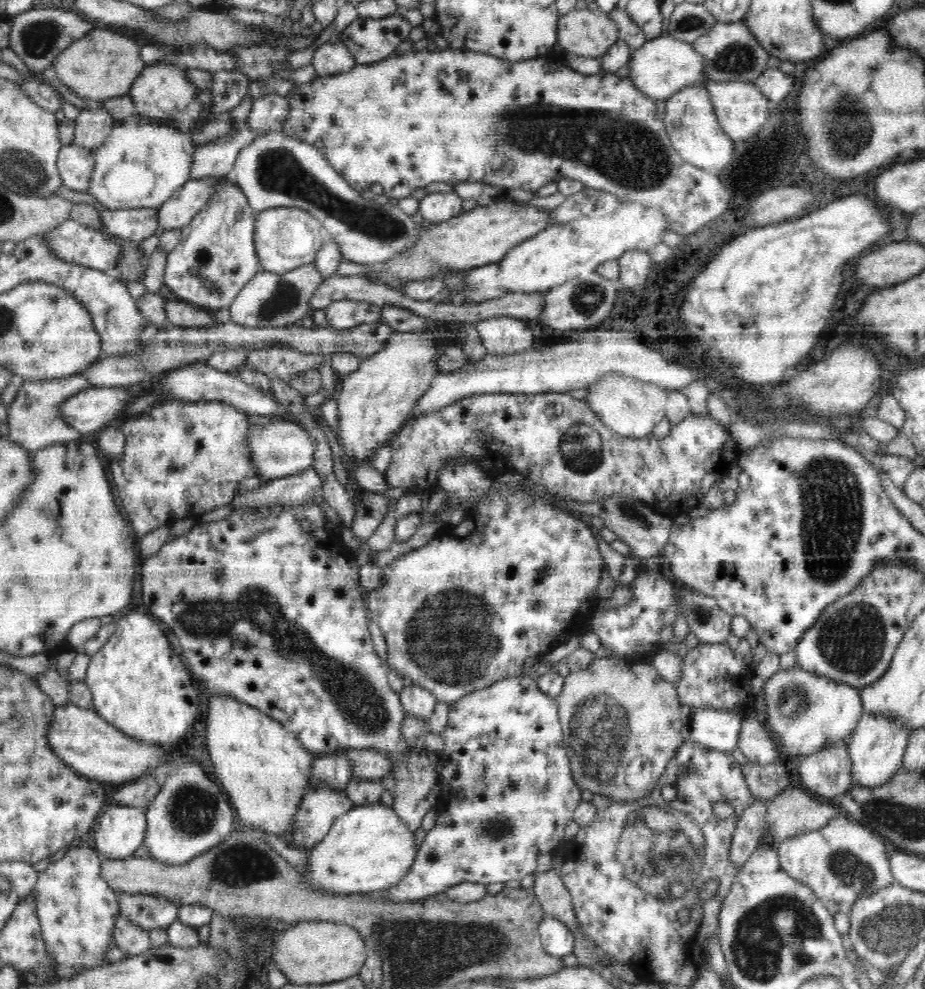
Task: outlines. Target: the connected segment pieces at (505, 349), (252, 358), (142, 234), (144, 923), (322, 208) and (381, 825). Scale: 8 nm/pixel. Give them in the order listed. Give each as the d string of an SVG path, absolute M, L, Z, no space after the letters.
M494 316L475 324L480 340L490 340L488 355L511 355L532 349L533 331L523 320L510 316Z
M266 346L242 352L245 361L249 362L259 374L266 375L269 380L282 379L290 382L292 374L304 374L310 368L320 368L328 356L325 354L310 354L298 352L285 346Z
M102 209L102 223L108 233L132 242L141 242L158 231L156 210Z
M119 892L120 913L126 919L150 932L153 928L168 928L178 919L178 901L162 895Z
M274 132L266 133L254 142L243 146L236 158L231 175L244 191L249 205L256 214L267 208L279 206L300 208L310 212L322 224L327 240L336 242L343 254L343 259L352 263L370 266L377 263L384 264L395 256L405 254L418 240L418 228L412 221L412 215L404 213L398 204L388 201L382 206L374 199L364 199L360 192L338 175L320 149L286 134L281 136Z
M382 802L354 806L350 812L344 812L330 827L328 834L308 851L308 866L302 872L305 882L318 891L334 895L368 894L384 891L399 884L410 871L416 858L416 838L410 827L398 817L393 807L388 808Z

